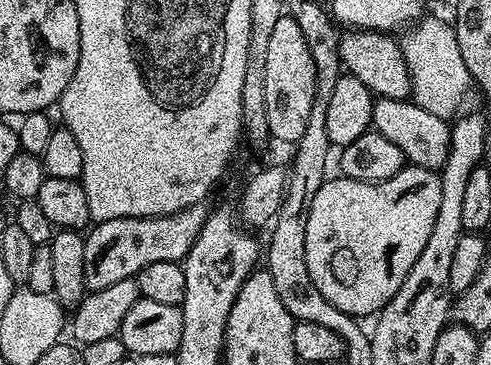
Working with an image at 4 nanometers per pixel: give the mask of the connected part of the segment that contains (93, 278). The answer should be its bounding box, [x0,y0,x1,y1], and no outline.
[83,201,208,291]

